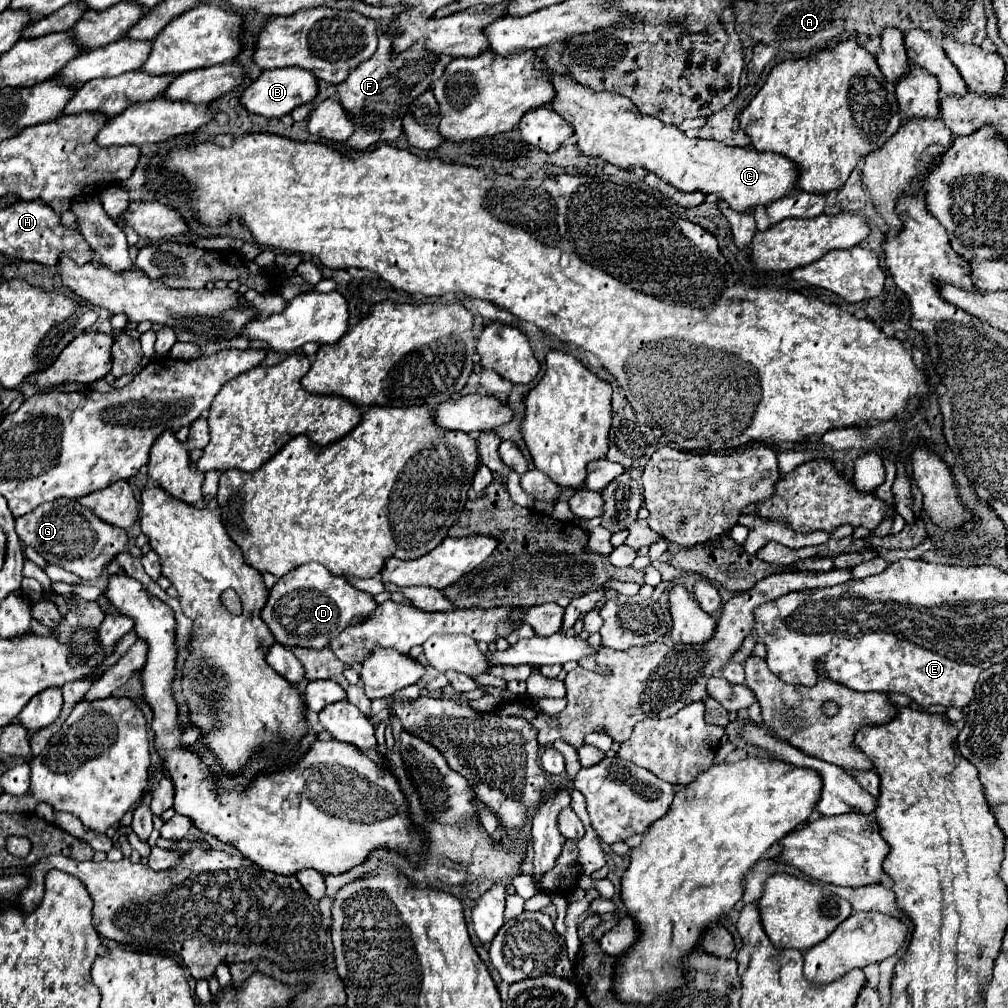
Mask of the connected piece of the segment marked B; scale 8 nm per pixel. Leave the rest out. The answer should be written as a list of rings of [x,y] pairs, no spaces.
[[[283,67],[283,69],[271,69],[263,71],[259,79],[255,79],[243,93],[241,93],[241,105],[249,109],[249,113],[257,113],[263,117],[283,117],[291,113],[295,107],[313,101],[317,95],[317,79],[313,73],[301,69],[301,67]]]

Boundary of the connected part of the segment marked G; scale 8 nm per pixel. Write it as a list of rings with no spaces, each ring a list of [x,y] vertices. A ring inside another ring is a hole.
[[[57,499],[53,503],[39,505],[31,513],[15,519],[15,529],[23,545],[31,545],[49,565],[57,565],[65,571],[79,575],[81,579],[97,579],[103,567],[115,559],[127,543],[127,533],[113,525],[105,525],[93,511],[81,507],[73,499]]]

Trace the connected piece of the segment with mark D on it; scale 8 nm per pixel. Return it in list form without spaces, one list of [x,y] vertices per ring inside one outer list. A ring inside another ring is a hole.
[[[307,563],[289,571],[271,589],[261,619],[271,629],[277,643],[285,647],[311,647],[325,649],[347,625],[361,623],[377,607],[373,595],[355,589],[343,577],[331,575],[319,563]]]

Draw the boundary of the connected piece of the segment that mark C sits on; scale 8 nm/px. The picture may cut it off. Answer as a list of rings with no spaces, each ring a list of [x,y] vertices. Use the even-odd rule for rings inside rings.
[[[551,73],[555,99],[551,107],[573,125],[577,149],[587,157],[603,157],[621,169],[639,165],[679,191],[701,191],[719,195],[729,209],[745,213],[755,207],[767,207],[777,199],[797,191],[799,171],[793,161],[783,155],[759,153],[743,147],[731,147],[721,141],[689,139],[679,127],[669,127],[655,117],[645,117],[637,107],[617,93],[585,89],[569,75]]]

